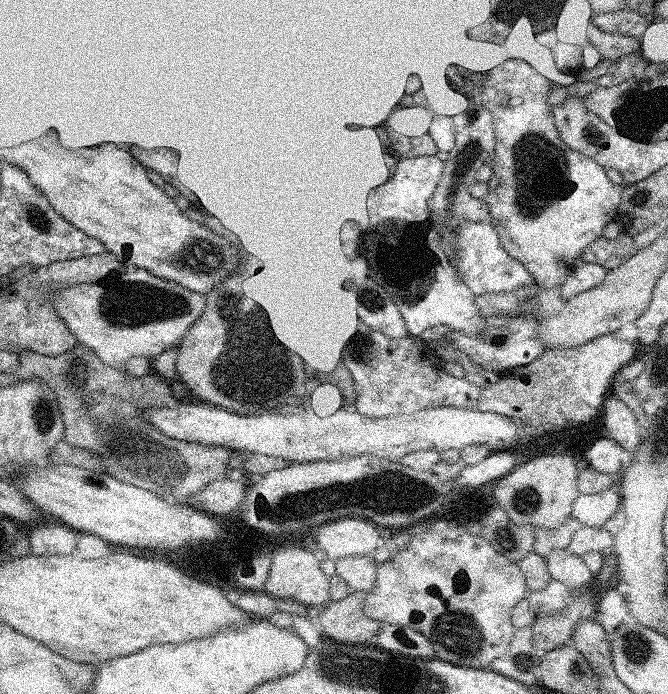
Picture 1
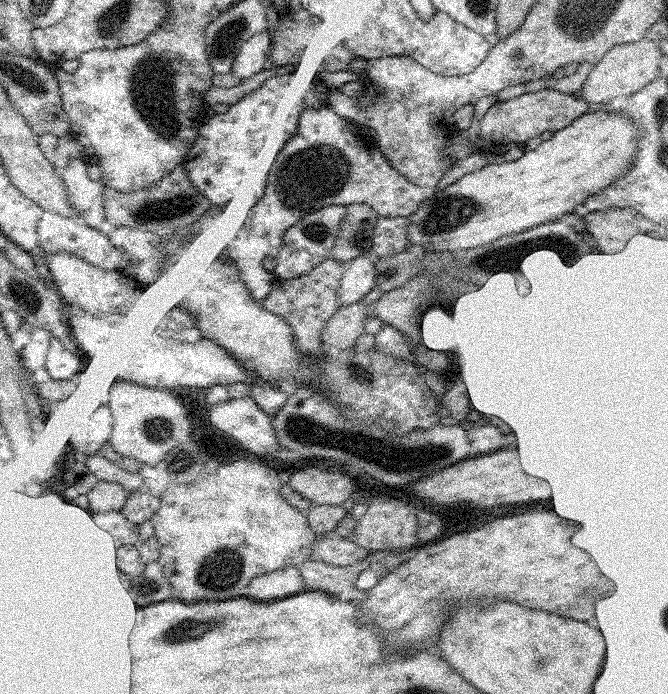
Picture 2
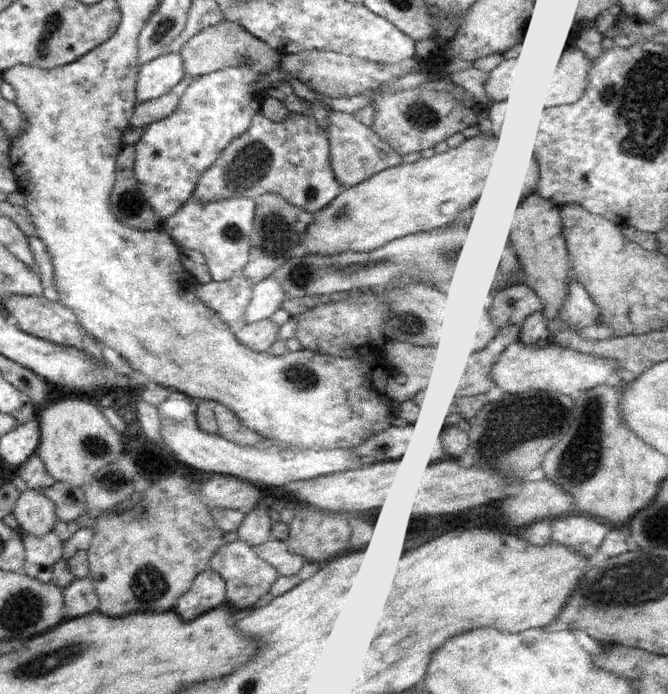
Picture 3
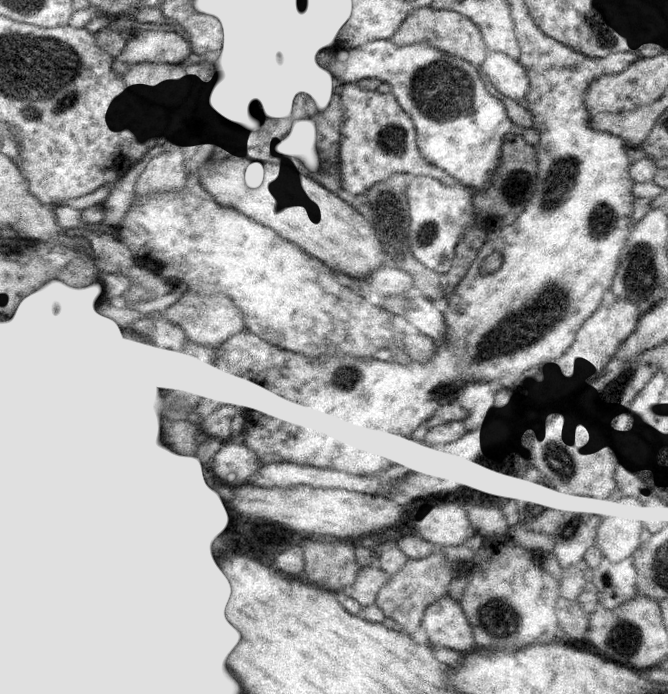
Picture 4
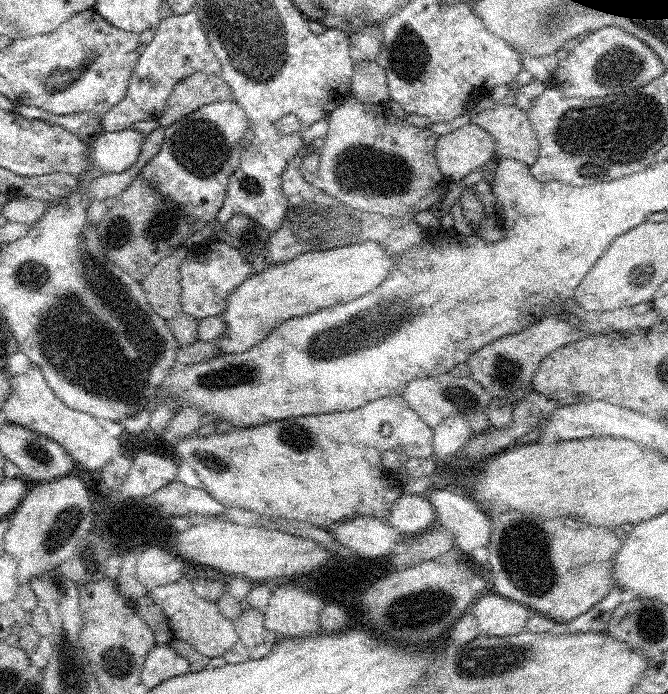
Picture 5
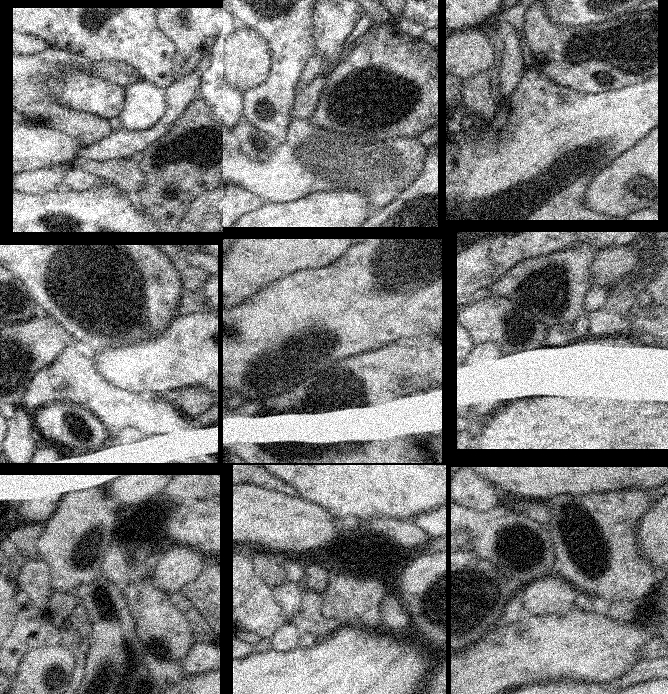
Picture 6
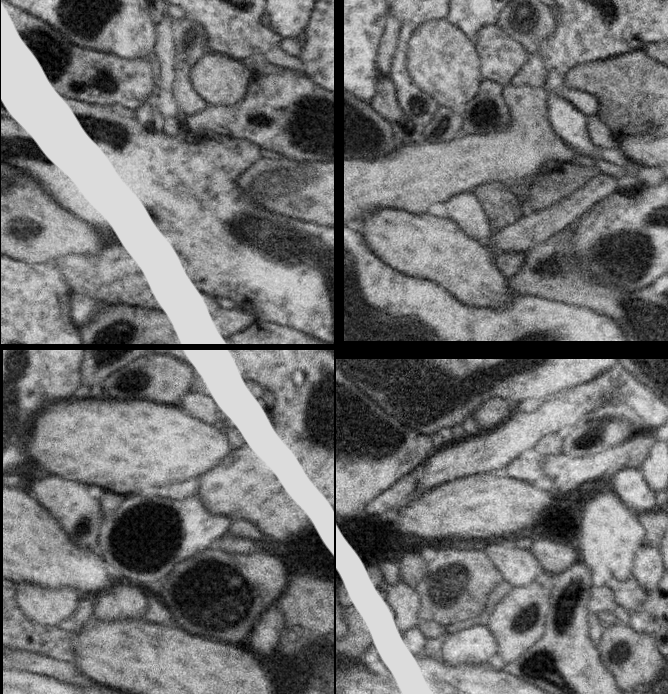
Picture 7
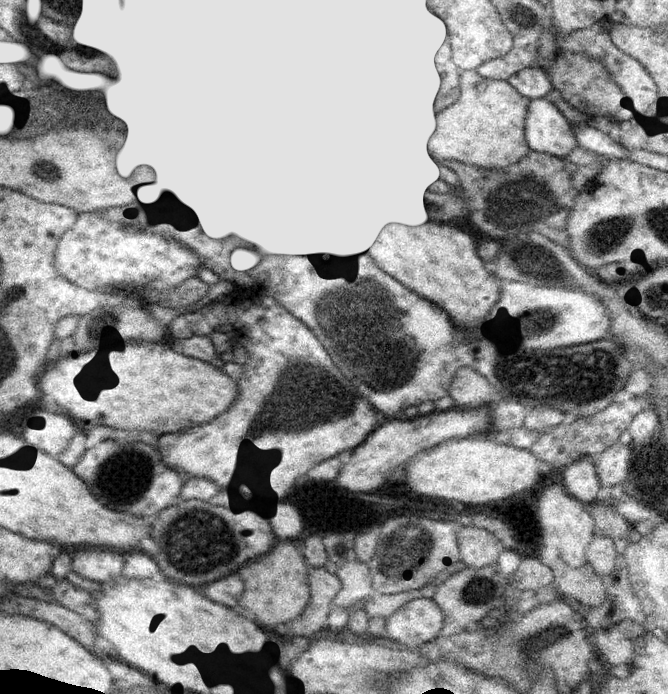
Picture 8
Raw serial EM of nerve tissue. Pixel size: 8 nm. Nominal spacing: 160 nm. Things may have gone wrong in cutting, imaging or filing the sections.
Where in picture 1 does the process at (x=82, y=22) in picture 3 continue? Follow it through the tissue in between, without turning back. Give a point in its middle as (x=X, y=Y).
(x=585, y=133)

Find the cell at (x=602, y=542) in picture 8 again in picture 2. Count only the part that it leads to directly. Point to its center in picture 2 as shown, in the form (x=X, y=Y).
(x=108, y=497)

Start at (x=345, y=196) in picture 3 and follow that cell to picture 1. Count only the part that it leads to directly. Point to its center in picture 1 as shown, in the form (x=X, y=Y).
(x=102, y=192)

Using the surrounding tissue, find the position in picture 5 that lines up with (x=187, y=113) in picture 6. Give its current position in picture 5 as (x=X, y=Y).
(x=151, y=169)

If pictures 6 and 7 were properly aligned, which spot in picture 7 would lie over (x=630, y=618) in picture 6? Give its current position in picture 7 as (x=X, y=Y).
(x=34, y=608)

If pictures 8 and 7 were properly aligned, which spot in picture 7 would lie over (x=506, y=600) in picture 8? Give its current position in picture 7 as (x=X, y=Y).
(x=562, y=629)

